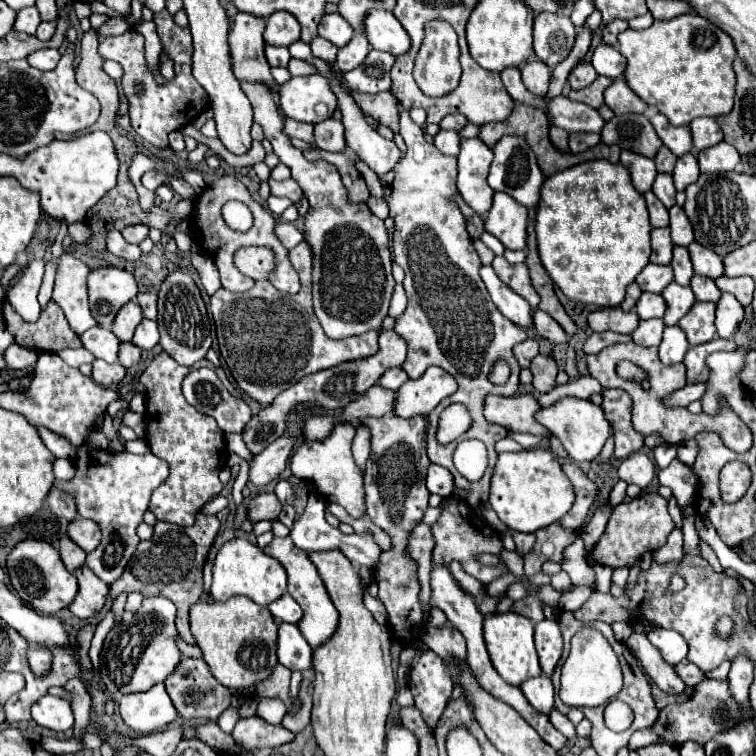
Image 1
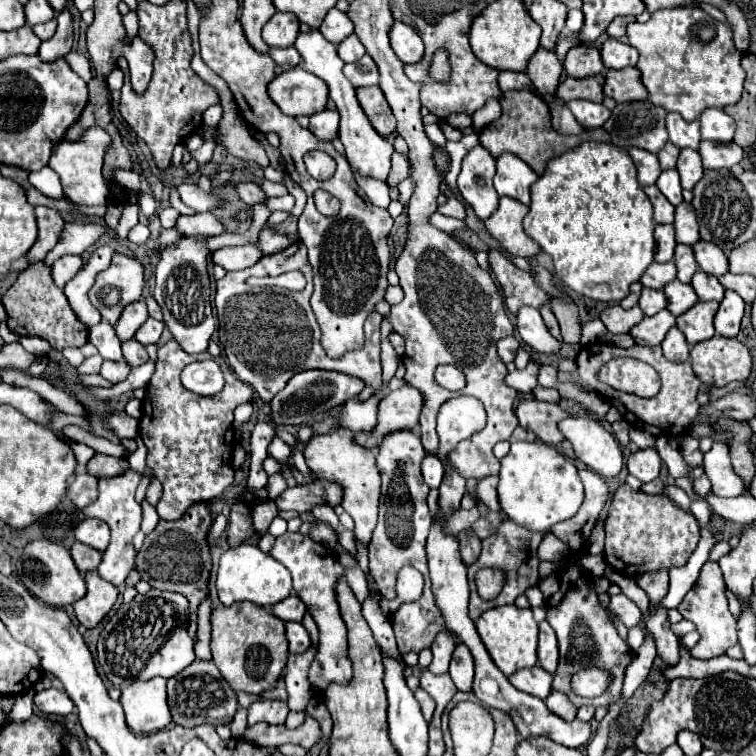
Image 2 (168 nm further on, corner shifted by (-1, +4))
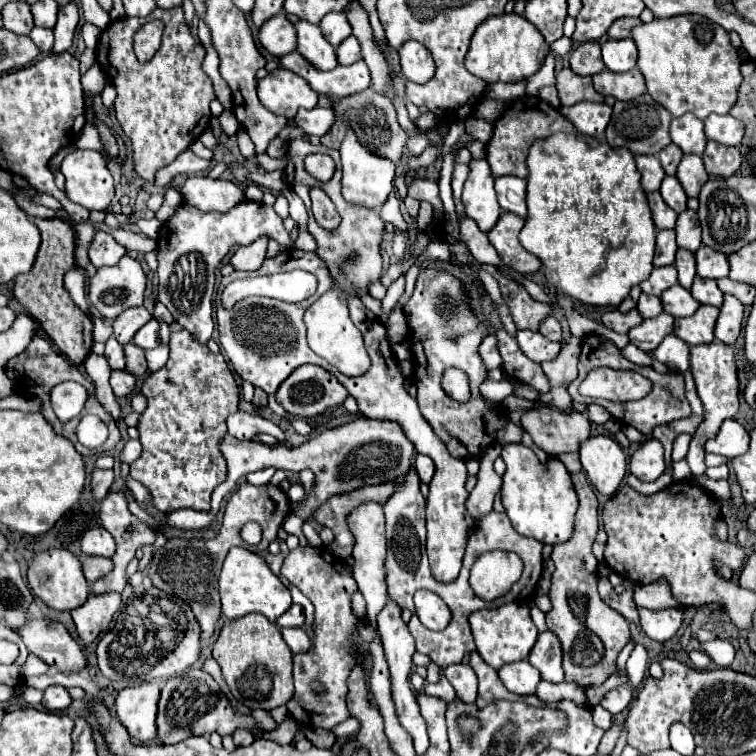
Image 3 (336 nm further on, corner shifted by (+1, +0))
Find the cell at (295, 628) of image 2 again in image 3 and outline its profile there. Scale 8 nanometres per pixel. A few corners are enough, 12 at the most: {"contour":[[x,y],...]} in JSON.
{"contour":[[281,629],[293,653],[311,647],[305,629]]}

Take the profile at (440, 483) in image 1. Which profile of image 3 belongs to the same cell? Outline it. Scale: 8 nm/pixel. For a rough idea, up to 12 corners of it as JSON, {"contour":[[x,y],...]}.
{"contour":[[427,455],[415,457],[415,471],[429,483],[435,465]]}

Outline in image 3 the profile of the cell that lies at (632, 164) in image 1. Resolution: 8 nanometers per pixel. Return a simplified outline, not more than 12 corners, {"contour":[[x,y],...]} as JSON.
{"contour":[[635,157],[645,193],[659,191],[665,177],[659,159]]}

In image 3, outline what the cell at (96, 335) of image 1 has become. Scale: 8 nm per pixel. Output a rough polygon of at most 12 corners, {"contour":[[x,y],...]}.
{"contour":[[111,337],[105,357],[111,369],[125,369],[123,345]]}

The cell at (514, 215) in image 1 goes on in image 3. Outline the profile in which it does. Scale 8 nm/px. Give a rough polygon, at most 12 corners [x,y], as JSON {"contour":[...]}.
{"contour":[[503,213],[487,237],[507,267],[529,275],[541,261],[521,247],[523,219]]}

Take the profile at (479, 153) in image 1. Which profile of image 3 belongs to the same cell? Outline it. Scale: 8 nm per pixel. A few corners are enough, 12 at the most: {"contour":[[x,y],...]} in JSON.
{"contour":[[473,159],[463,187],[465,213],[489,233],[501,217],[493,175]]}

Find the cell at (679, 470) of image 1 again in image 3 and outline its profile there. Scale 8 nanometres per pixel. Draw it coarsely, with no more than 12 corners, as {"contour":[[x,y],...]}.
{"contour":[[691,347],[703,423],[689,444],[693,475],[705,473],[705,441],[739,409],[735,349]]}

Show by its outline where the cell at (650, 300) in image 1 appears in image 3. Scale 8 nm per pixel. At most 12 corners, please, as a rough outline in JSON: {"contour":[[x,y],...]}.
{"contour":[[641,293],[637,311],[643,319],[663,311],[661,299]]}

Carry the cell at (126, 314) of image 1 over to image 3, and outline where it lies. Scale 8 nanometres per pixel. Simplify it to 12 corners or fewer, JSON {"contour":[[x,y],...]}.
{"contour":[[131,307],[115,321],[115,339],[125,345],[151,321],[145,307]]}

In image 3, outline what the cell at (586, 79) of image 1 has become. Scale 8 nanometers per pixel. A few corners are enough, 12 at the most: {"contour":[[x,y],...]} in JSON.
{"contour":[[597,41],[577,45],[569,63],[577,75],[603,71],[601,45]]}

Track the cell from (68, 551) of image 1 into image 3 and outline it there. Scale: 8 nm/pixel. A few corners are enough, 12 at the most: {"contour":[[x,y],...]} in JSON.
{"contour":[[85,557],[83,573],[89,583],[111,571],[111,559]]}

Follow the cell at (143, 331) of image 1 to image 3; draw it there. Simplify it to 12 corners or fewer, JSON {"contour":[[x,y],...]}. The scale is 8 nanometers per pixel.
{"contour":[[151,319],[133,343],[141,349],[159,345],[159,323]]}

